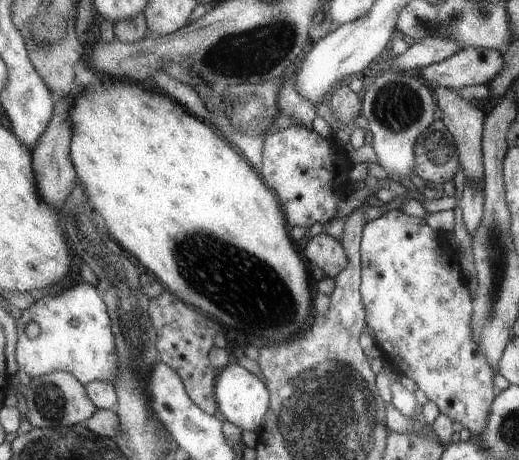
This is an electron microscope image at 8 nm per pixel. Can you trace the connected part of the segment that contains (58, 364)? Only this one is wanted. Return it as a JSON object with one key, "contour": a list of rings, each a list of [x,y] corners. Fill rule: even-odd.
{"contour":[[[79,279],[79,281],[73,281],[72,286],[65,289],[65,293],[54,291],[40,295],[38,302],[22,313],[22,316],[18,319],[18,335],[20,336],[16,351],[18,365],[31,379],[37,379],[37,377],[57,371],[65,371],[71,373],[83,386],[87,386],[90,382],[96,380],[112,383],[117,373],[117,354],[116,339],[112,334],[112,321],[108,307],[104,304],[99,289],[92,287],[89,283]],[[33,322],[39,325],[41,331],[37,337],[31,339],[27,335],[27,325]]]}

